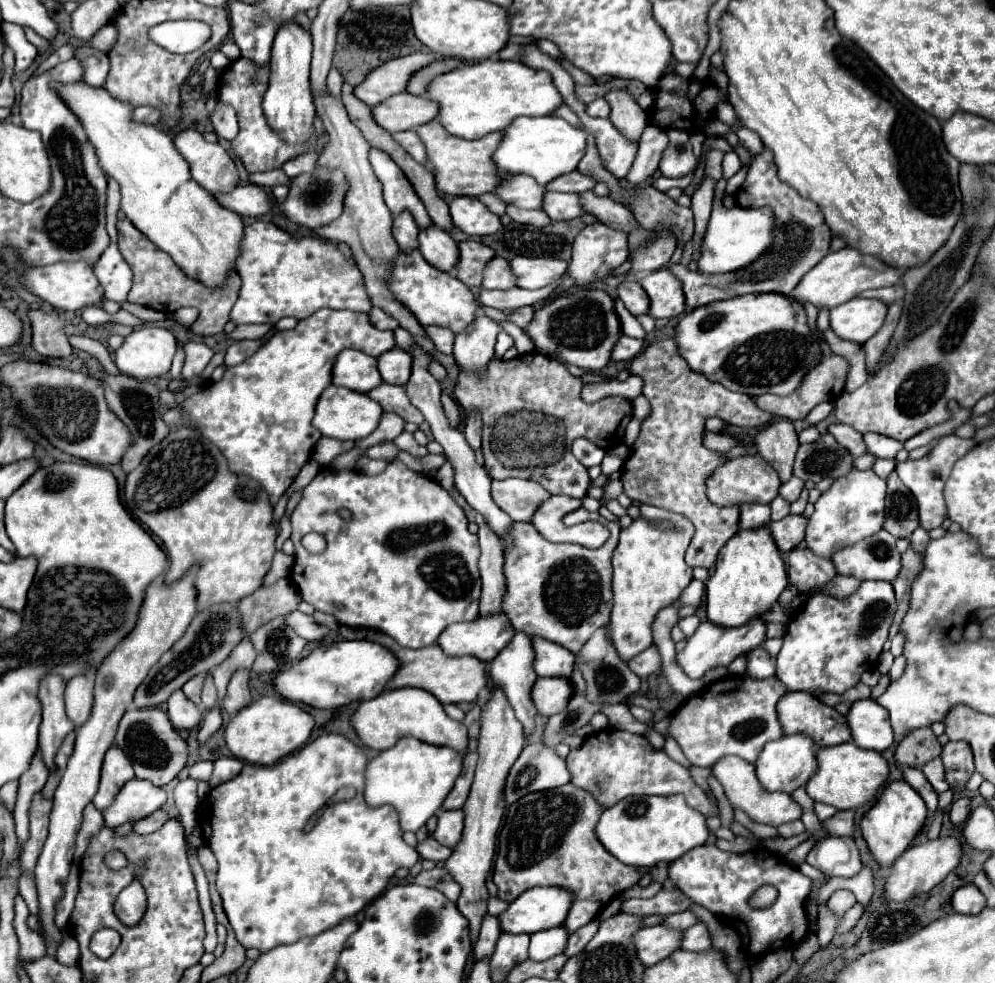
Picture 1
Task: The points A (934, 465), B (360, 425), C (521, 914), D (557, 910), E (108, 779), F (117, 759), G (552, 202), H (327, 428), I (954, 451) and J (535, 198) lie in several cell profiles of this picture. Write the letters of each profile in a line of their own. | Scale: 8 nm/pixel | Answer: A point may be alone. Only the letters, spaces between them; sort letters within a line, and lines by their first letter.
A I
B H
C D
E F
G
J

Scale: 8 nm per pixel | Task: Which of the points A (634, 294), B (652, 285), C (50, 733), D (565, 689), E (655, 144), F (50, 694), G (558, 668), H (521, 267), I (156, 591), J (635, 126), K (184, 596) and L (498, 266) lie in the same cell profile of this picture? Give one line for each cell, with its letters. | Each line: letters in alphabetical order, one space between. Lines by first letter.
A
B
C F
D
E
G
H
I K
J
L

